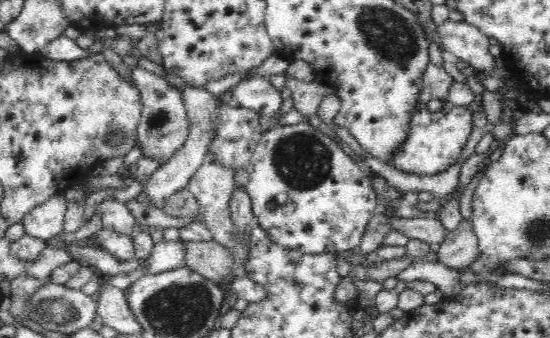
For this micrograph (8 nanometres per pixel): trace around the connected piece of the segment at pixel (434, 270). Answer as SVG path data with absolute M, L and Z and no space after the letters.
M415 260L409 268L397 274L397 280L413 282L427 280L437 285L443 297L455 298L464 286L459 282L460 271L447 268L443 263L428 260Z

